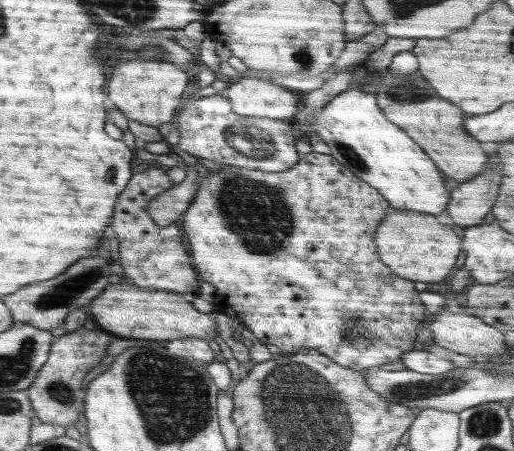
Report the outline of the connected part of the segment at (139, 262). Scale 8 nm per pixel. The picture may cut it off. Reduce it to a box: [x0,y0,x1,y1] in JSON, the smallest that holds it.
[109,166,200,294]

